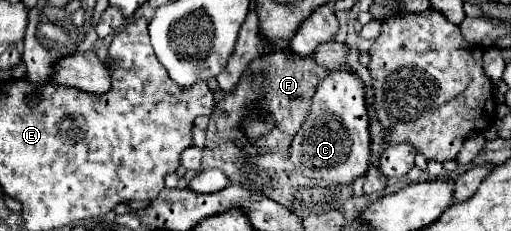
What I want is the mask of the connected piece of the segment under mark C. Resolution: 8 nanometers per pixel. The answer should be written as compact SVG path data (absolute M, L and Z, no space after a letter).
M332 71L320 81L310 113L290 147L290 159L304 175L348 185L366 173L370 163L370 135L364 93L364 81L348 71Z

